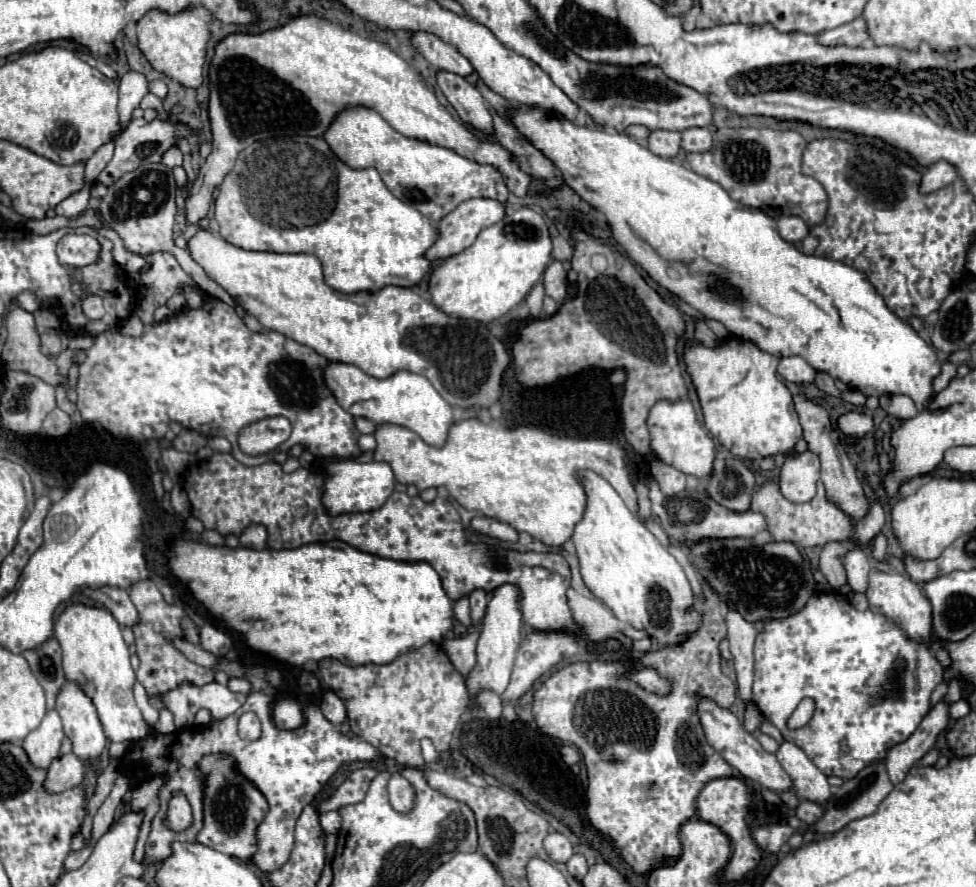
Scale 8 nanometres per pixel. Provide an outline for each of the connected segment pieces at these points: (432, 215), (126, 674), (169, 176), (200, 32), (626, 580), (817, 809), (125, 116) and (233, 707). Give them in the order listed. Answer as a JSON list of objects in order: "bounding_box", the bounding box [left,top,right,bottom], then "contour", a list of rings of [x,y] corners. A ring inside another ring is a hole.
[{"bounding_box":[323,108,509,222],"contour":[[[349,108],[349,112],[341,112],[341,116],[337,116],[323,138],[351,168],[377,168],[385,180],[385,186],[401,202],[417,208],[433,222],[439,222],[465,200],[495,198],[505,202],[509,196],[501,172],[493,166],[481,166],[453,150],[405,138],[369,108]]]},{"bounding_box":[55,604,151,742],"contour":[[[73,604],[65,608],[55,622],[55,638],[63,650],[63,672],[69,682],[77,682],[97,708],[109,742],[135,742],[151,732],[133,698],[135,672],[129,662],[129,650],[123,642],[119,622],[109,610]]]},{"bounding_box":[99,164,177,256],"contour":[[[145,164],[145,168],[139,166],[137,170],[123,174],[115,184],[107,188],[107,196],[99,200],[99,216],[109,228],[113,228],[121,236],[127,252],[141,256],[153,252],[171,252],[175,248],[173,242],[173,222],[177,216],[175,196],[177,186],[171,168],[163,164]]]},{"bounding_box":[137,10,213,88],"contour":[[[185,10],[175,16],[169,16],[165,12],[147,12],[137,22],[137,36],[141,52],[157,72],[165,74],[167,78],[179,82],[185,88],[199,88],[203,84],[205,54],[213,34],[207,22],[195,16],[193,10]]]},{"bounding_box":[571,472,703,648],"contour":[[[581,472],[581,482],[585,484],[587,506],[585,516],[577,524],[571,540],[577,548],[585,586],[599,600],[603,600],[621,622],[627,622],[637,630],[645,630],[657,642],[659,648],[683,644],[703,626],[703,616],[693,608],[695,598],[681,564],[657,542],[657,538],[647,530],[647,526],[641,524],[637,516],[629,512],[621,496],[613,490],[613,486],[605,478],[597,476],[595,472]]]},{"bounding_box":[797,800,823,824],"contour":[[[803,800],[797,806],[797,818],[805,824],[813,824],[815,820],[819,820],[823,816],[823,806],[819,802],[811,802],[811,800]]]},{"bounding_box":[119,72,149,126],"contour":[[[127,72],[119,80],[119,116],[125,126],[131,120],[131,112],[139,106],[141,98],[149,92],[149,82],[139,72]]]},{"bounding_box":[163,682,247,726],"contour":[[[209,682],[201,688],[191,684],[181,684],[181,688],[175,688],[173,692],[167,692],[163,696],[165,706],[175,716],[175,726],[193,722],[197,710],[207,708],[211,710],[215,720],[221,720],[233,712],[237,712],[245,704],[247,696],[239,692],[231,692],[227,686],[221,686],[219,682]]]}]

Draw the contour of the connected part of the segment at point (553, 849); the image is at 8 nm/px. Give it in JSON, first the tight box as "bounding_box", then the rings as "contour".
{"bounding_box":[545,832,573,862],"contour":[[[561,832],[547,834],[547,838],[545,838],[545,850],[551,856],[551,860],[555,860],[555,862],[567,862],[569,856],[573,856],[571,842]]]}

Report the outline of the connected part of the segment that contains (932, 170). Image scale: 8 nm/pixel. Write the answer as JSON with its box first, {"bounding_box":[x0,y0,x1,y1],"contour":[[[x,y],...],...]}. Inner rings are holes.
{"bounding_box":[919,162,957,194],"contour":[[[937,162],[937,164],[933,164],[925,170],[925,174],[921,178],[921,184],[919,184],[919,192],[921,194],[937,192],[937,190],[945,188],[947,184],[951,184],[955,178],[957,178],[957,172],[951,164]]]}

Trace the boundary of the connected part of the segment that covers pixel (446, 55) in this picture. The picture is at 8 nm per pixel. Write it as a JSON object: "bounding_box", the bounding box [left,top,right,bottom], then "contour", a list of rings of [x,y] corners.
{"bounding_box":[413,32,475,76],"contour":[[[415,32],[413,34],[413,46],[429,60],[431,66],[445,70],[445,72],[453,72],[457,76],[471,76],[475,70],[471,66],[471,62],[451,44],[445,44],[441,38],[437,38],[435,34],[429,32]]]}

